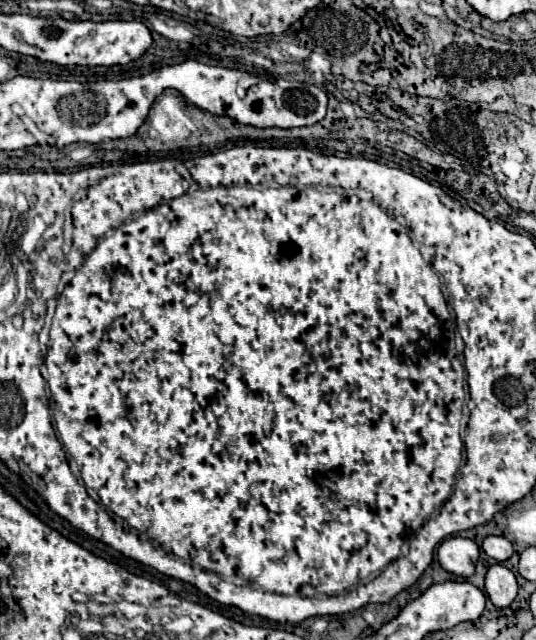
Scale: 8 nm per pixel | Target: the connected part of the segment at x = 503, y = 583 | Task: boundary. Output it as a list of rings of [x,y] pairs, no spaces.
[[[493,564],[487,570],[485,592],[497,608],[507,608],[517,598],[517,590],[517,578],[509,568],[505,568],[503,564]]]

